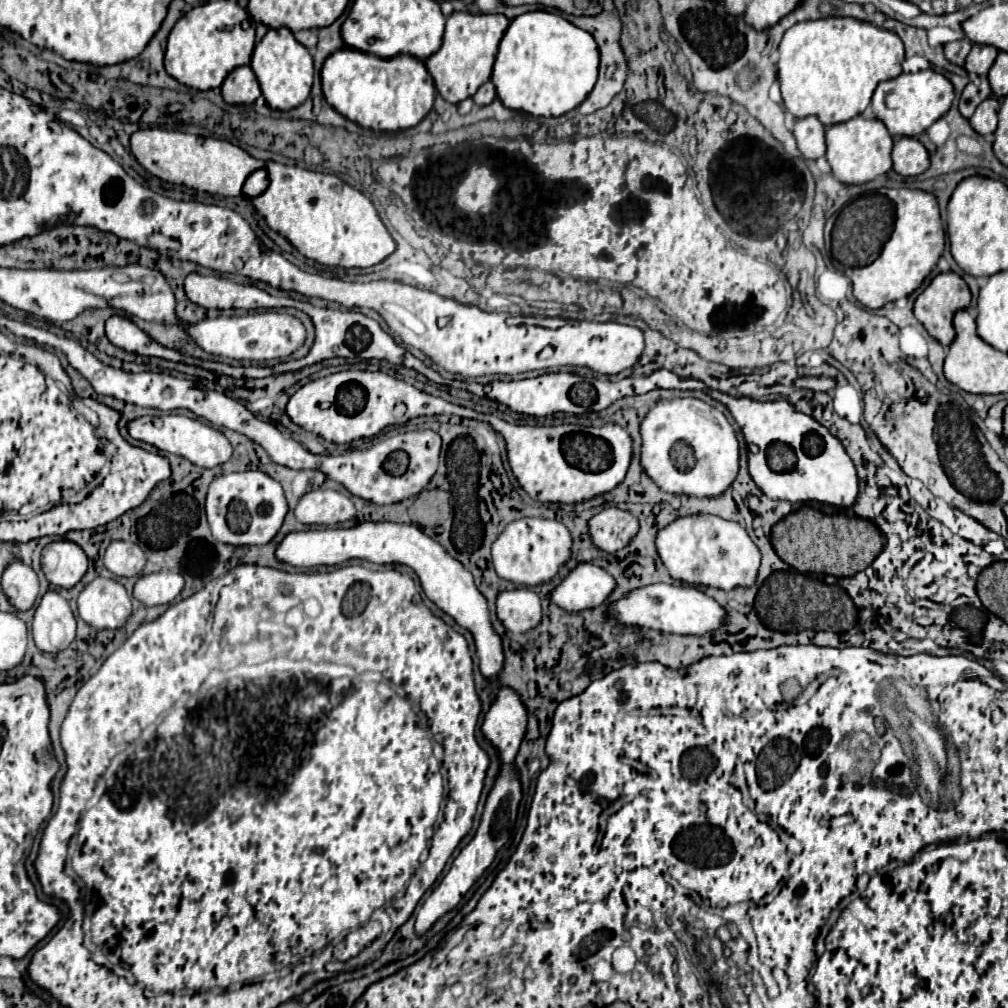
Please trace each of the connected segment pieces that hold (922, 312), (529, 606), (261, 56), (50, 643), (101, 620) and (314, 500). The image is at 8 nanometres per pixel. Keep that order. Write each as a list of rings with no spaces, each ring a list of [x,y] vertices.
[[[938,274],[916,298],[916,318],[924,324],[928,334],[946,348],[954,342],[954,314],[966,310],[970,300],[968,284],[958,274]]]
[[[530,588],[504,590],[496,602],[496,614],[504,628],[514,634],[534,630],[542,620],[540,598]]]
[[[270,28],[268,30],[268,34],[254,48],[250,68],[254,70],[254,74],[260,82],[262,96],[266,98],[266,102],[272,110],[292,110],[292,108],[300,106],[310,96],[312,74],[314,74],[312,56],[292,36],[292,32],[288,28],[280,28],[280,30]]]
[[[46,592],[40,600],[32,622],[32,638],[46,654],[62,652],[74,642],[76,618],[58,592]]]
[[[110,578],[92,580],[78,598],[80,618],[96,630],[124,628],[132,612],[126,588]]]
[[[312,490],[304,494],[296,506],[296,518],[306,524],[334,526],[350,520],[356,514],[356,508],[350,498],[334,490]]]

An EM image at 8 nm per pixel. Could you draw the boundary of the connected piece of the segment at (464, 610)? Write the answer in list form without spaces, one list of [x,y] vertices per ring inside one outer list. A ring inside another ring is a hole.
[[[362,522],[354,528],[324,528],[324,530],[290,532],[278,546],[276,558],[296,568],[336,566],[352,558],[368,560],[374,564],[410,566],[418,574],[426,598],[430,598],[444,614],[452,616],[456,624],[472,632],[482,676],[490,682],[496,682],[496,678],[500,676],[504,668],[502,638],[496,634],[490,622],[486,598],[478,592],[472,574],[458,560],[448,556],[444,548],[440,548],[440,544],[432,540],[430,536],[426,536],[418,526],[394,524],[394,522]]]

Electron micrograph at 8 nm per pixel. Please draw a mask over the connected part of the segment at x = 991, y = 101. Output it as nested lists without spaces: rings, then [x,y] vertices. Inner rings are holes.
[[[988,98],[988,100],[984,100],[984,102],[976,108],[974,116],[970,118],[970,124],[972,124],[972,128],[974,128],[980,136],[992,134],[992,132],[996,130],[998,108],[1000,108],[1000,104],[998,104],[996,98]]]

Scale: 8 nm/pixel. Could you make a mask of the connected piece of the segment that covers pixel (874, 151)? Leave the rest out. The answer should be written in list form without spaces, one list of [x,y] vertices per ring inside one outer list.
[[[856,116],[848,122],[828,126],[826,130],[826,160],[832,168],[832,174],[844,182],[844,184],[866,184],[874,180],[876,176],[886,174],[892,170],[892,136],[886,130],[886,126],[872,118],[866,120],[862,116]]]

